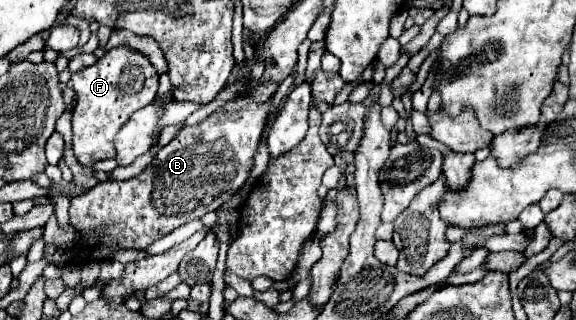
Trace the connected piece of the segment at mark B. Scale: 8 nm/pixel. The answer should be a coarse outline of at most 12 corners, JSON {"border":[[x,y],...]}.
{"border":[[233,98],[139,176],[71,198],[81,234],[141,250],[249,178],[273,98]]}

